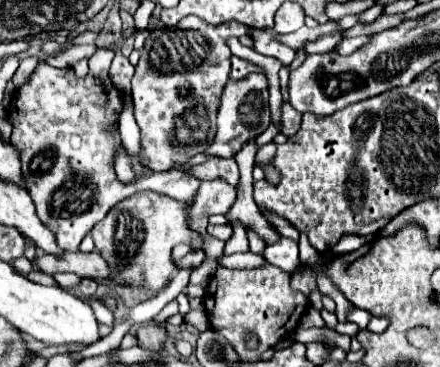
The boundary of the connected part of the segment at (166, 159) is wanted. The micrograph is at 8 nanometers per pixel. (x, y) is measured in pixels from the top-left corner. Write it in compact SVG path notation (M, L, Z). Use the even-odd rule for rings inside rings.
M184 17L174 27L154 29L140 51L140 61L132 77L134 115L140 127L140 163L152 171L168 171L204 153L216 135L216 109L230 73L228 37L242 37L244 25L238 21L208 25L198 17ZM156 69L178 69L160 73Z

